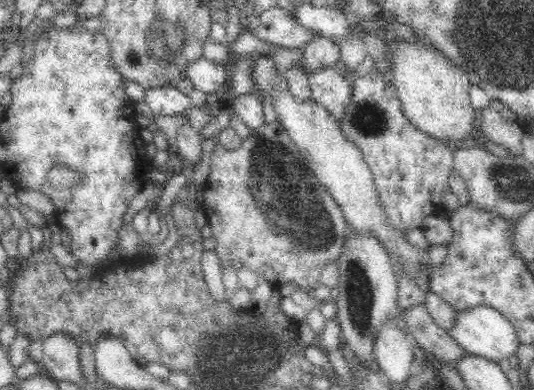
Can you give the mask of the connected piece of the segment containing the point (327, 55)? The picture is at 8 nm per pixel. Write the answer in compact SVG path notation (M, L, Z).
M321 35L312 39L303 47L303 59L309 70L336 68L340 61L340 46L337 42Z

